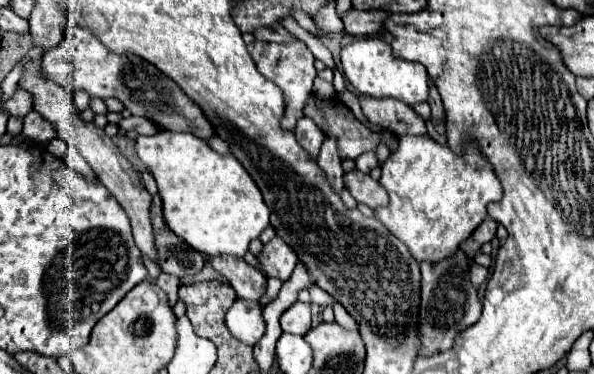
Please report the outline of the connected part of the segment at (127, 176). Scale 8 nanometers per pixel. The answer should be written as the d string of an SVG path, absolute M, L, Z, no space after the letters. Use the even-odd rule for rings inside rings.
M33 61L25 67L25 75L19 81L19 85L23 85L27 91L31 91L35 95L35 111L39 111L47 121L51 121L59 133L59 137L65 143L75 145L75 149L85 157L85 161L91 165L91 169L97 173L97 177L103 181L103 185L117 197L117 201L121 203L121 207L127 211L129 219L131 219L131 227L133 227L133 237L135 237L135 245L139 247L139 251L143 255L147 255L153 263L157 261L157 253L155 253L155 241L153 241L153 233L151 233L151 217L149 217L149 209L151 209L151 195L149 191L141 185L139 181L139 171L121 155L121 151L115 147L115 143L111 141L111 137L95 127L93 123L87 123L79 117L79 111L73 105L73 97L61 89L59 85L45 81L39 77L39 61Z

